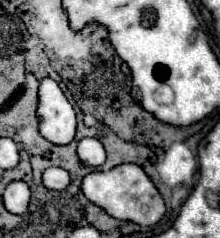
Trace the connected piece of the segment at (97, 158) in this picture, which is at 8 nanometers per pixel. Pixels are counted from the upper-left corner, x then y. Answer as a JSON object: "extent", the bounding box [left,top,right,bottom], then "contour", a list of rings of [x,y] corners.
{"extent":[77,137,105,167],"contour":[[[85,137],[77,145],[77,155],[85,167],[99,167],[105,163],[105,149],[99,139]]]}

